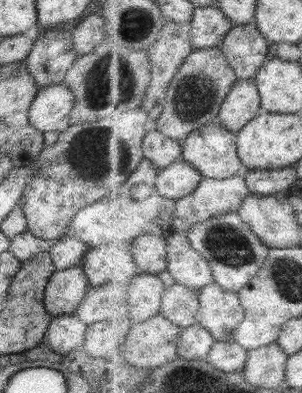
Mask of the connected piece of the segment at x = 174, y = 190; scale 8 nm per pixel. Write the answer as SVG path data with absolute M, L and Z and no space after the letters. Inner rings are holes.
M178 160L159 171L155 186L161 195L177 201L195 192L203 174L186 160Z

